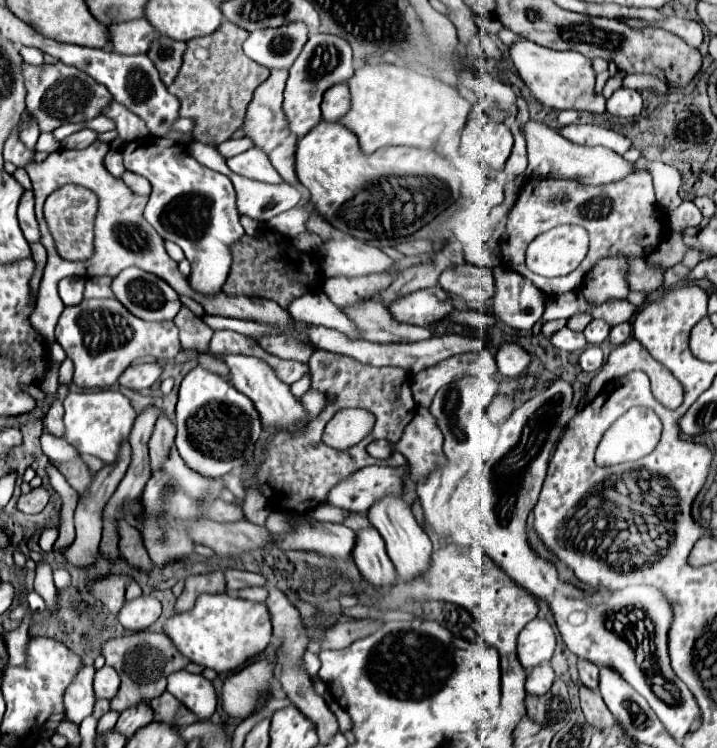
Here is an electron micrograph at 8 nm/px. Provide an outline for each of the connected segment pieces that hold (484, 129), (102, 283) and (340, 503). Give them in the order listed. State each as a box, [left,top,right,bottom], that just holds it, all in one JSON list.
[[461,113,513,169],[85,277,111,299],[327,467,405,511]]

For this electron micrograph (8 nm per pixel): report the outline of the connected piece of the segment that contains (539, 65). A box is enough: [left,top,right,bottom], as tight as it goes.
[509,39,606,114]

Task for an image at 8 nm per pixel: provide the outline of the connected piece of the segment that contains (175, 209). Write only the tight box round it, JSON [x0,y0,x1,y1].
[123,137,243,293]

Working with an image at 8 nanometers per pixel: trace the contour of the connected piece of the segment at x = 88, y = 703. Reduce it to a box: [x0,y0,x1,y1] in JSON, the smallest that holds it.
[65,665,97,725]

